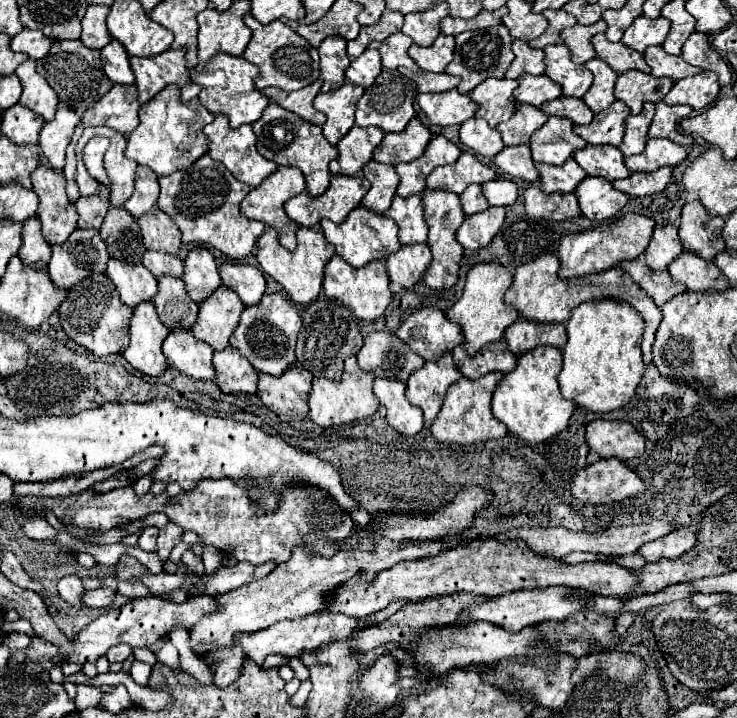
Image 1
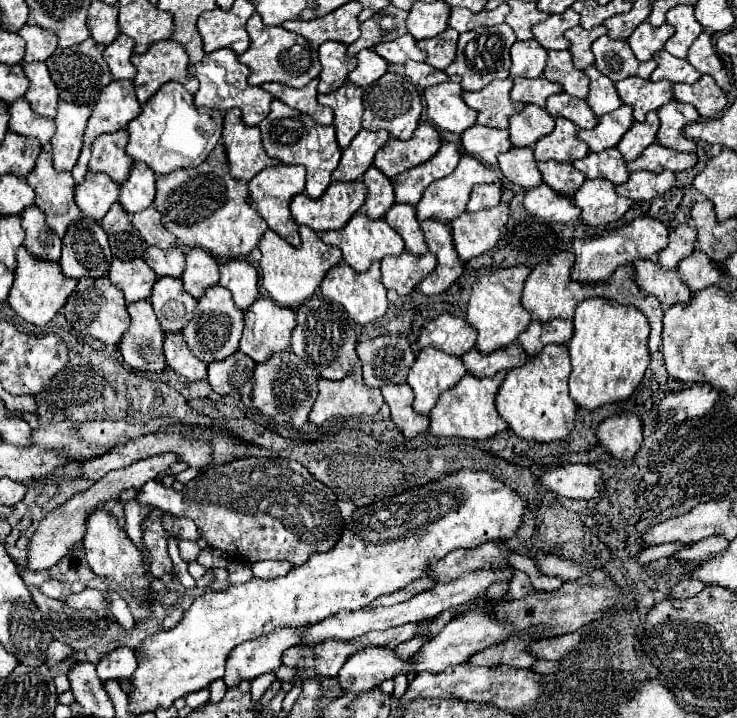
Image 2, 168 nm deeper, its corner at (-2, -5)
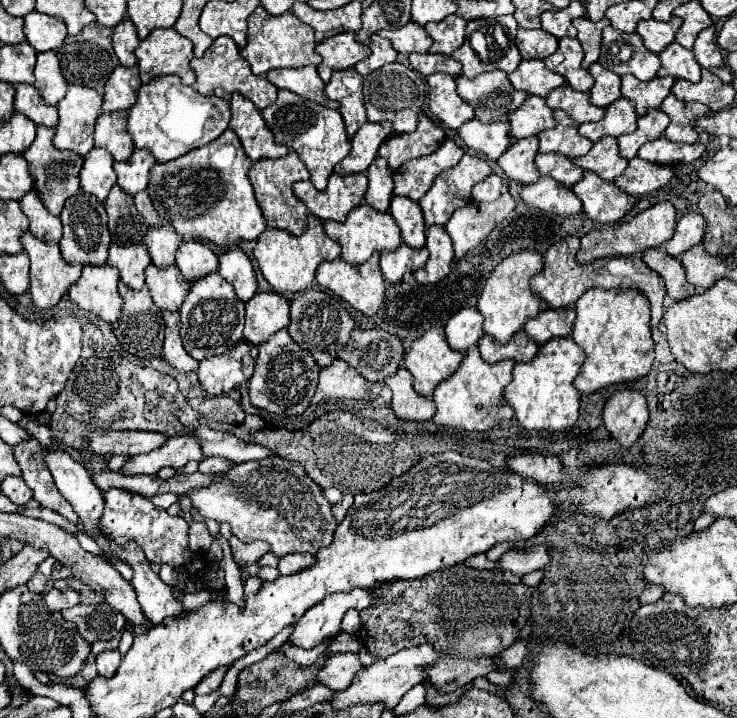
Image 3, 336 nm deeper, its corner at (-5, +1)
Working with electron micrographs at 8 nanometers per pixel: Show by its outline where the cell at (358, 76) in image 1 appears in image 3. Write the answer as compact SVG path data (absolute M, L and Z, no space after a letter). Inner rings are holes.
M377 33L369 37L369 49L371 49L371 55L355 65L355 71L359 75L369 75L369 73L373 73L375 69L379 69L383 65L393 63L395 57L397 57L397 53L391 47L391 41L389 39L383 39Z

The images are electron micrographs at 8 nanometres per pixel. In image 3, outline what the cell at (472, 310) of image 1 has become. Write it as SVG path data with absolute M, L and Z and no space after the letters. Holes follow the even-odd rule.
M521 251L517 255L505 257L489 275L485 281L483 293L477 301L477 309L483 313L485 323L483 331L491 335L497 343L507 343L523 325L527 319L535 317L539 313L539 297L531 293L529 281L533 275L537 275L543 269L543 257L535 251Z

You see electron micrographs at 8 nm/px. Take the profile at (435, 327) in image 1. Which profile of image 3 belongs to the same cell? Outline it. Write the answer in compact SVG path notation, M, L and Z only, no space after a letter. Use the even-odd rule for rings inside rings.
M475 307L457 311L445 325L445 337L449 347L459 353L465 353L469 347L477 345L477 341L483 337L481 325L481 313L477 313Z

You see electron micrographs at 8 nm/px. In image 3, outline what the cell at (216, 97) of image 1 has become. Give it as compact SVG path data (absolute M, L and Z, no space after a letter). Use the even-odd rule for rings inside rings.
M227 35L215 39L213 45L205 51L205 55L201 59L193 57L191 59L191 67L193 67L195 75L197 75L195 89L201 95L223 95L223 91L225 93L235 93L237 91L243 97L247 97L249 101L253 101L259 111L265 109L265 107L269 107L275 101L275 97L277 97L277 87L273 83L269 83L267 79L257 77L257 75L251 73L249 63L239 55L237 45Z

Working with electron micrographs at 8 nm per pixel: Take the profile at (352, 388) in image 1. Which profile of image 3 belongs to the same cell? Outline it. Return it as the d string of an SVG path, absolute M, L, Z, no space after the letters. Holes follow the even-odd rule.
M337 359L335 365L323 367L319 373L319 385L311 399L311 405L317 405L321 399L357 399L371 401L381 393L381 383L365 381L349 363Z

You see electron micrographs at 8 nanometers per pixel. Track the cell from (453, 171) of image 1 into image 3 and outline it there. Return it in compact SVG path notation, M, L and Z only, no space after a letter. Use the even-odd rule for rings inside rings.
M465 153L455 167L449 167L443 173L439 173L437 179L433 181L431 189L419 201L423 217L425 217L425 225L427 227L429 225L445 225L455 209L465 207L467 203L471 203L471 189L473 189L473 185L483 181L483 179L487 179L491 173L493 173L493 169L487 165L487 161L477 157L477 155L471 155L471 153Z

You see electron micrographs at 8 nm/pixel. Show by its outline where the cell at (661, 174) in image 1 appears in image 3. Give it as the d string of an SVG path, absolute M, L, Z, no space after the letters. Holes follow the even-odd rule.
M635 157L629 161L625 175L617 177L615 185L627 195L639 197L665 187L671 177L673 177L673 169L669 165L657 165L657 163Z

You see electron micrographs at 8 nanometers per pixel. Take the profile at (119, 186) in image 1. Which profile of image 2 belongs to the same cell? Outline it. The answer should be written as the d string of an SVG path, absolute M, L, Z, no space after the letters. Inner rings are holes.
M124 129L116 133L98 135L92 141L92 159L88 163L88 169L106 173L112 181L120 185L126 179L130 165L134 163L124 151L126 143L128 143L128 133Z

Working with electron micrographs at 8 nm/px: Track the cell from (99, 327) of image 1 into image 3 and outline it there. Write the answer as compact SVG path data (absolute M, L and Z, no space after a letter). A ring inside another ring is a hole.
M109 265L83 267L79 285L69 289L71 301L85 311L95 313L109 325L117 325L121 317L123 297L117 291L119 273Z

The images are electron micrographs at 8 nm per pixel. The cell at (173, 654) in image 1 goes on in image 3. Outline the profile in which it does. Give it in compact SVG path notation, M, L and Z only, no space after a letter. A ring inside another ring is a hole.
M219 667L219 669L215 669L211 675L207 675L207 677L205 677L205 679L203 679L195 689L193 689L195 695L207 695L207 693L219 689L225 671L227 671L227 667Z

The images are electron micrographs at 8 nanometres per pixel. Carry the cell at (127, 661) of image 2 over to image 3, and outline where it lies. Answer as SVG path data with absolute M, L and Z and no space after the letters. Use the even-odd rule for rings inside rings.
M115 649L115 651L103 651L97 655L95 663L97 663L97 671L101 677L113 677L113 673L119 669L121 665L121 653Z

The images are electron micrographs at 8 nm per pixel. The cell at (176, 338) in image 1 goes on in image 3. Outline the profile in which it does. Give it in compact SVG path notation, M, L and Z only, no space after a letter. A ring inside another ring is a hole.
M163 313L163 319L165 319L165 345L163 345L163 357L169 361L171 367L179 369L179 371L197 371L197 365L199 361L193 359L185 349L183 349L183 343L181 343L181 337L179 337L179 313Z

